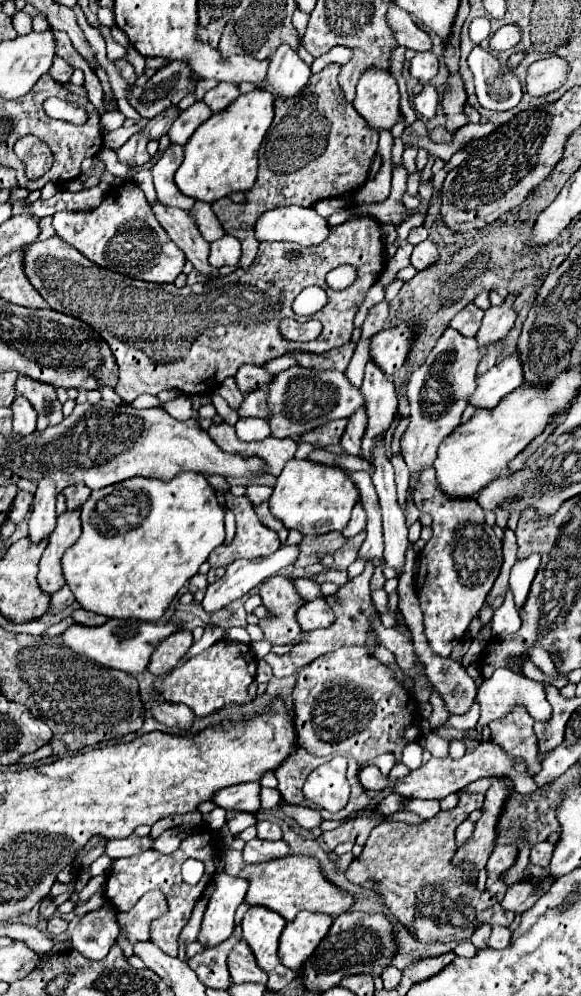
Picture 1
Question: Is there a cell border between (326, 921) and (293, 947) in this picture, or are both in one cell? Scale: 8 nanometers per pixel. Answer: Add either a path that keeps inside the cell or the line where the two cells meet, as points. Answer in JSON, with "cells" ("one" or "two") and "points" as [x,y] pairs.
{"cells":"one","points":[[312,928]]}

